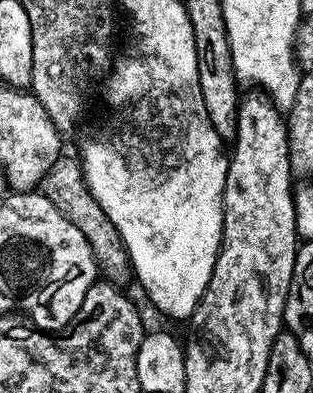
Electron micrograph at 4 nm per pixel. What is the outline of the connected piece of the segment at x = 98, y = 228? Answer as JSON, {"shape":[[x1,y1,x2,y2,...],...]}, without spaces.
{"shape":[[60,156,57,164,53,164,53,168,41,183,42,193,47,195,53,208,57,208,57,212,61,212,61,216,65,216,65,220,69,220,69,224,73,224,80,230,81,236,85,236,102,277,120,288,126,287,127,277,132,277,133,267,131,259,127,257,127,250,123,247,121,236,117,228,113,228,113,220,105,216,101,204,91,194,87,180,83,177,80,159,67,157]]}

